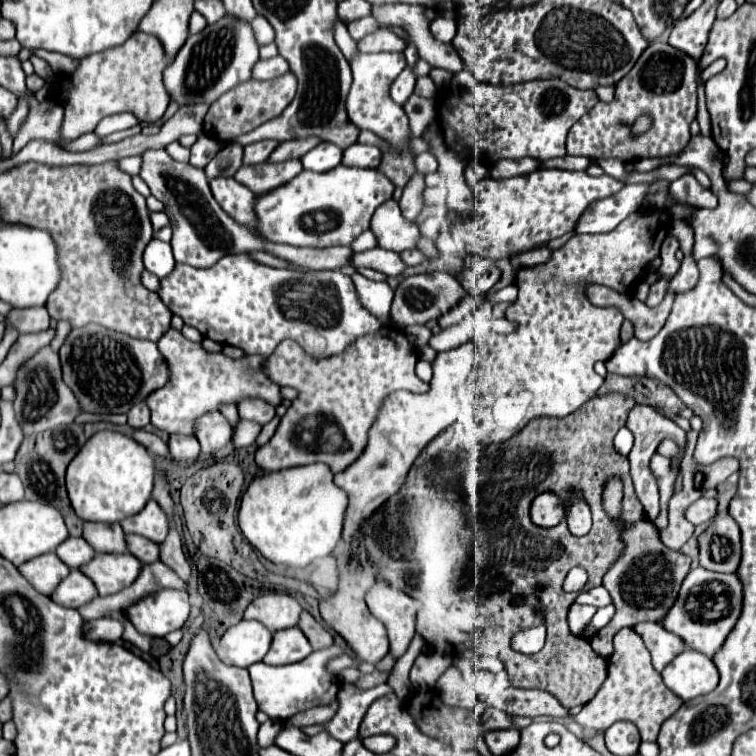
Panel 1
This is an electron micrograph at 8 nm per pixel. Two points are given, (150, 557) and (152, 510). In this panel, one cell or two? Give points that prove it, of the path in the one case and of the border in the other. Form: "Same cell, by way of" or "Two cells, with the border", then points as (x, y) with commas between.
Two cells, with the border (126, 534), (137, 534), (138, 536), (150, 539), (151, 541), (154, 541), (155, 543), (159, 544)

